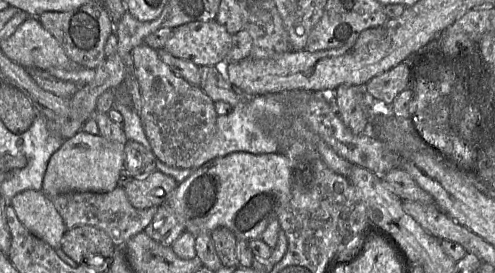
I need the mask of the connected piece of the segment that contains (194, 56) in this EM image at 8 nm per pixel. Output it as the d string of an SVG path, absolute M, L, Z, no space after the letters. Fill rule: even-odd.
M214 19L173 28L163 48L197 66L214 66L226 58L231 44L232 35Z

